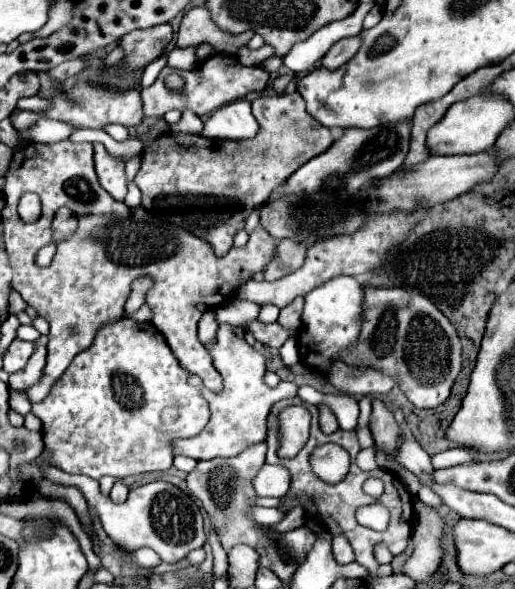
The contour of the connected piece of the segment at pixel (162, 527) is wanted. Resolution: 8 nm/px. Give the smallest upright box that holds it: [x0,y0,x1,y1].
[41,464,207,562]

